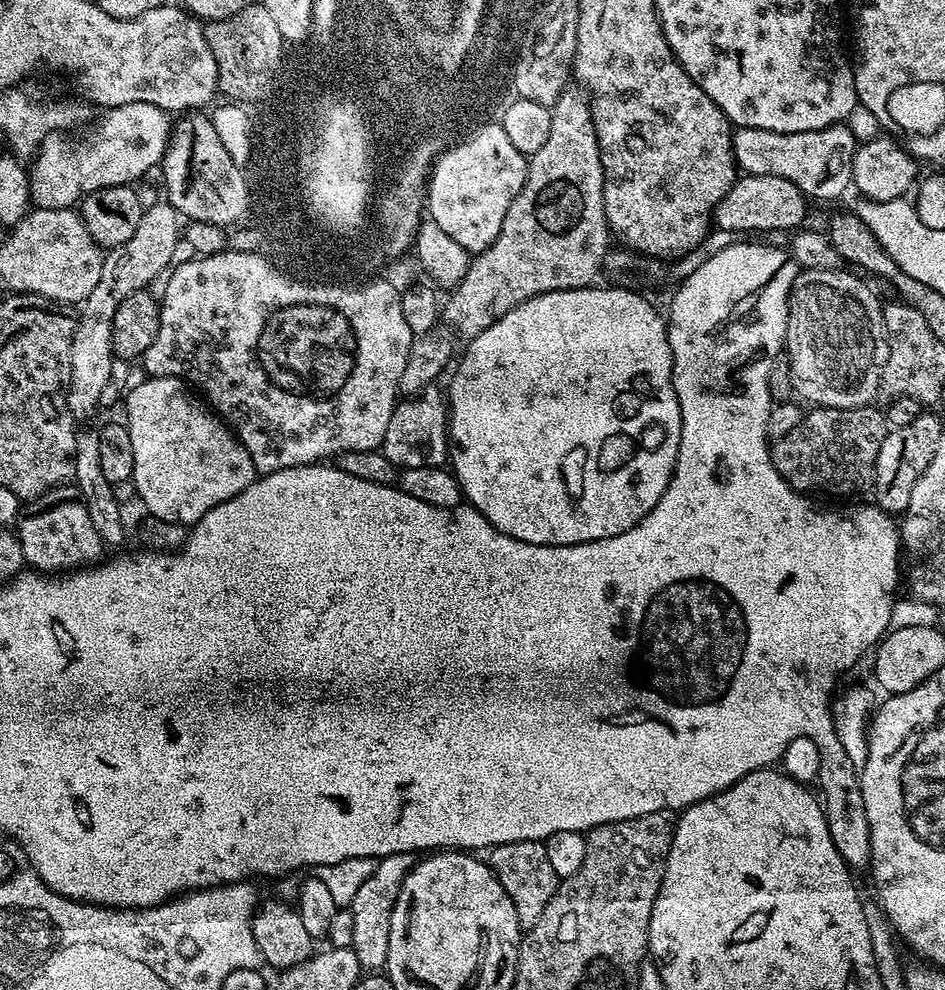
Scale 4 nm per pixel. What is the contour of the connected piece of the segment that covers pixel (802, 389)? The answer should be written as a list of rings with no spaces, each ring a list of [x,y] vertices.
[[[805,268],[797,271],[796,280],[788,295],[788,338],[786,341],[786,362],[792,371],[792,391],[801,401],[809,400],[809,405],[823,406],[825,408],[863,408],[871,405],[876,396],[876,391],[881,391],[884,378],[884,367],[888,361],[888,336],[884,332],[884,309],[881,301],[876,301],[876,296],[856,276],[851,276],[845,270],[827,268]]]

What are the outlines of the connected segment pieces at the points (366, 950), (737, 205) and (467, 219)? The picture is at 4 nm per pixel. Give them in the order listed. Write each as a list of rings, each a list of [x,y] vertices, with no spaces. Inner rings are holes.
[[[399,852],[393,856],[383,857],[377,863],[374,874],[362,882],[358,894],[354,894],[350,911],[354,918],[354,938],[352,948],[355,949],[361,965],[368,970],[380,970],[388,963],[388,923],[392,920],[392,907],[400,892],[400,883],[406,878],[409,868],[414,863],[411,852]]]
[[[744,174],[729,190],[728,196],[722,198],[714,213],[714,224],[724,232],[784,232],[787,228],[796,230],[803,225],[800,223],[808,212],[804,203],[804,193],[798,190],[798,186],[794,186],[794,182],[786,178]]]
[[[489,126],[476,137],[476,140],[466,144],[459,151],[452,152],[452,155],[444,157],[436,179],[427,187],[426,208],[428,212],[432,211],[429,212],[431,220],[442,226],[442,230],[446,230],[446,234],[450,234],[450,238],[454,238],[458,246],[465,248],[469,254],[479,254],[487,250],[498,238],[502,222],[506,218],[506,210],[510,210],[510,202],[524,189],[524,180],[527,177],[528,160],[524,153],[516,149],[514,142],[510,142],[504,127]],[[472,194],[474,200],[478,200],[478,210],[474,208],[474,214],[472,214]]]

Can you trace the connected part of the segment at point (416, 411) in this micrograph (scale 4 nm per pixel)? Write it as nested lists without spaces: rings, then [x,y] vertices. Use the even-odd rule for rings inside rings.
[[[429,386],[415,398],[404,398],[390,414],[390,426],[386,426],[386,438],[382,451],[397,469],[430,466],[443,468],[450,460],[450,437],[448,418],[450,409],[443,391]]]

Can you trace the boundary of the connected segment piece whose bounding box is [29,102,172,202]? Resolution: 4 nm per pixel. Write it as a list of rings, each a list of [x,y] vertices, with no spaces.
[[[134,102],[125,106],[107,109],[96,128],[88,131],[80,140],[62,138],[61,131],[52,132],[43,140],[33,157],[29,169],[29,199],[36,201],[36,176],[64,176],[68,172],[68,180],[84,180],[88,176],[88,184],[84,184],[87,194],[106,189],[114,185],[131,185],[152,169],[164,156],[170,140],[171,115],[154,106],[153,103]]]

